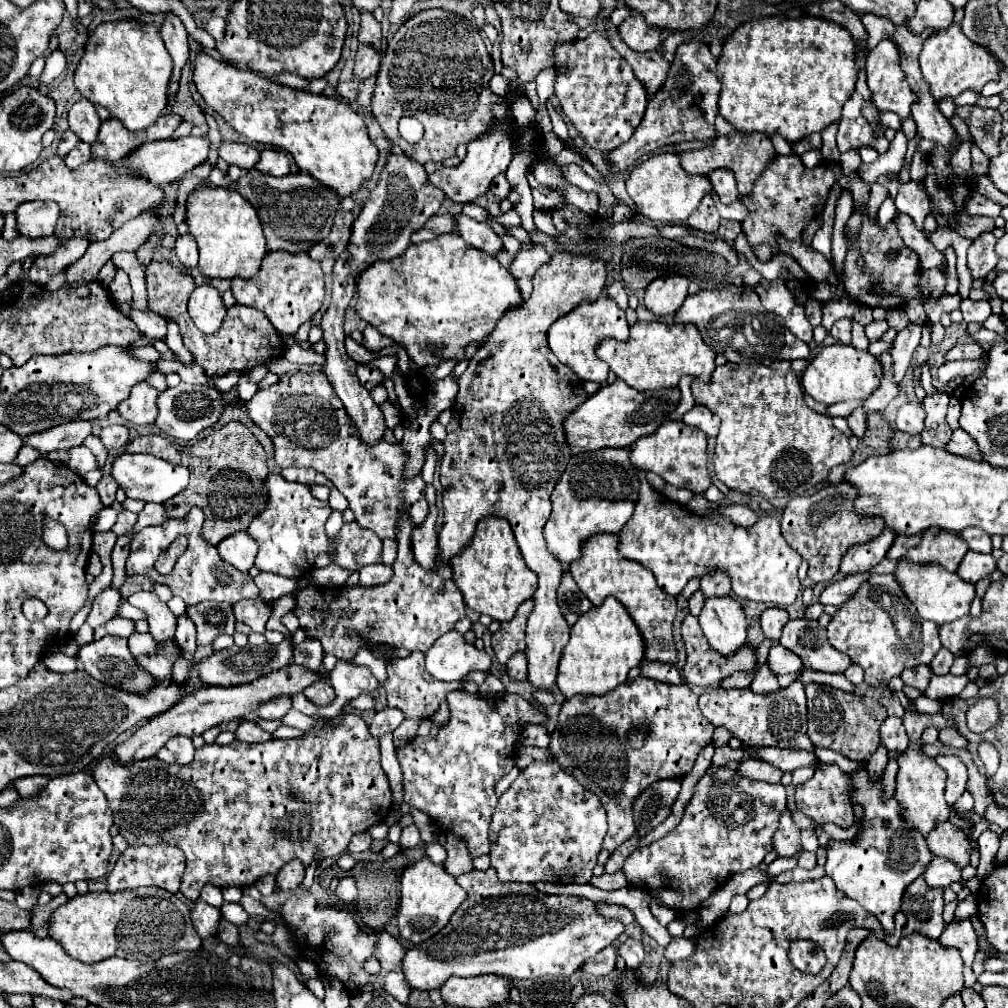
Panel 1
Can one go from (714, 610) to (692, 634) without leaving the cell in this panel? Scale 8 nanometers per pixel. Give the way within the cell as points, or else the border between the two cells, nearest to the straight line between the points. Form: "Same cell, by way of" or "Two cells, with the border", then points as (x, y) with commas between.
Two cells, with the border (698, 617), (705, 638), (709, 641), (711, 648), (721, 656), (734, 656), (738, 649), (741, 649), (748, 643)

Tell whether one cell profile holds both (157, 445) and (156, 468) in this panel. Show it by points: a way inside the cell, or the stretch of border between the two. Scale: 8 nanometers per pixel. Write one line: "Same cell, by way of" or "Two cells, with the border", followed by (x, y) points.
Two cells, with the border (124, 451), (126, 453), (152, 454), (169, 462), (186, 466), (190, 470), (188, 488), (162, 503)

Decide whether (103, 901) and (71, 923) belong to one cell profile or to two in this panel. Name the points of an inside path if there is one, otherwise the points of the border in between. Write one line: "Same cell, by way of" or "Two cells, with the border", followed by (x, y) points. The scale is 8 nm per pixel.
Same cell, by way of (86, 909)

